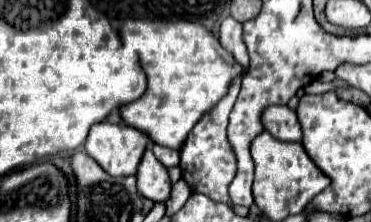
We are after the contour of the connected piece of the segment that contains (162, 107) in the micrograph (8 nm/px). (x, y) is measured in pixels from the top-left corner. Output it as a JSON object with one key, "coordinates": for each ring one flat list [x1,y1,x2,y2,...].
{"coordinates":[[114,18,113,28,121,33,123,45,139,55,141,69,147,75,145,93,137,101,119,107,121,119,145,131,153,143,179,151,201,115,227,93,229,81,245,73,243,67,199,23]]}

